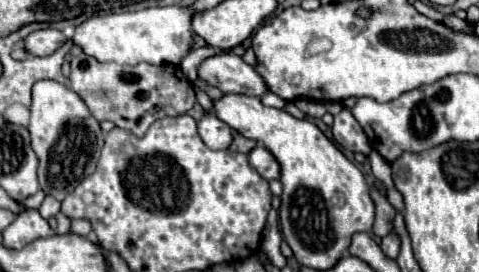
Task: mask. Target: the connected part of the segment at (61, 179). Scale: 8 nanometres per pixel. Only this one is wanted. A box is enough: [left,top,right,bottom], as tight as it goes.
[27,79,103,201]

